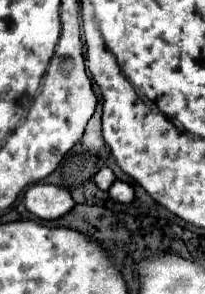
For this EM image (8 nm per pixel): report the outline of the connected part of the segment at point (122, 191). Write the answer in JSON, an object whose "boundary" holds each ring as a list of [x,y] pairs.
{"boundary":[[[116,181],[110,189],[108,189],[110,197],[116,201],[116,203],[132,203],[134,201],[134,189],[124,183],[124,181]]]}

